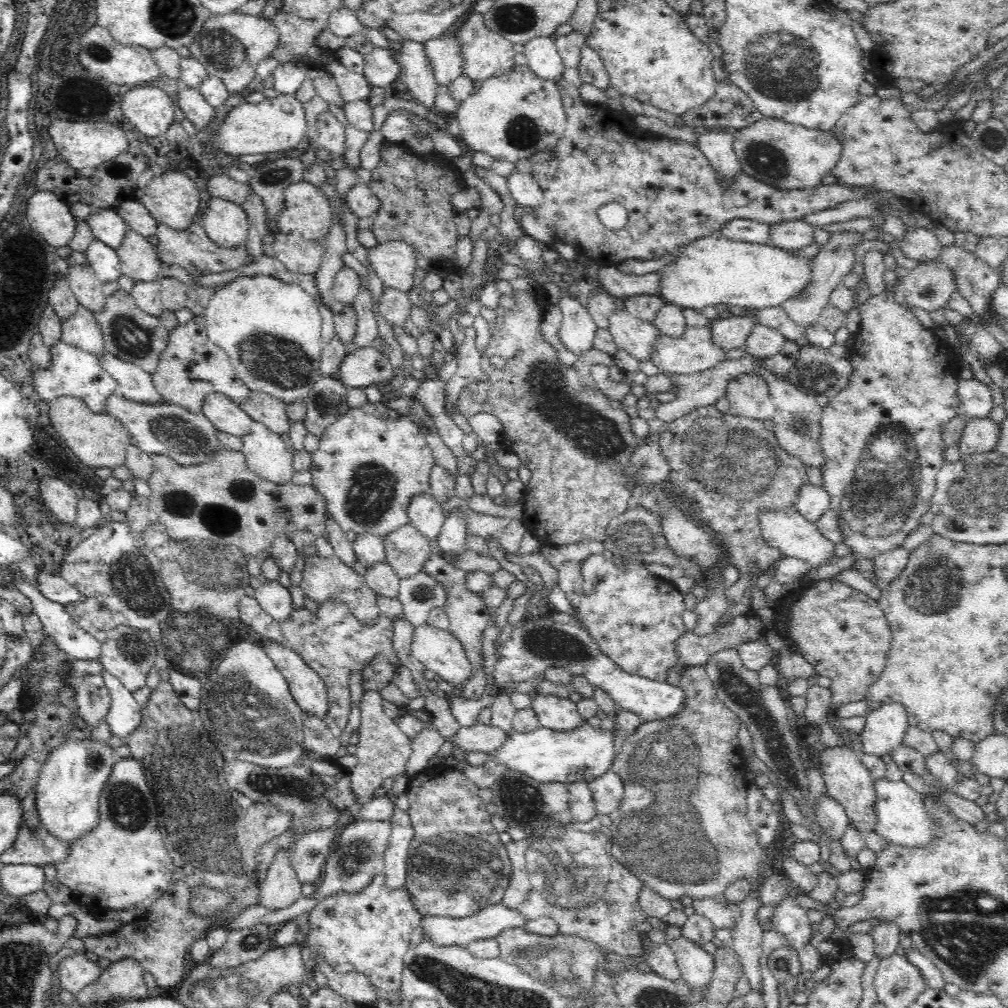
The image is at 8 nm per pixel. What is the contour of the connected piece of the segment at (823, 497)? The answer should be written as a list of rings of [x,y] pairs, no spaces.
[[[807,481],[798,492],[795,507],[806,521],[816,524],[822,514],[831,509],[831,498],[823,486],[818,487]]]

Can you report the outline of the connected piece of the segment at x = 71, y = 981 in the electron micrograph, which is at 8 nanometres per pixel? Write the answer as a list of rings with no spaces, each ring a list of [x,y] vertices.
[[[79,953],[72,955],[58,964],[60,988],[65,993],[65,997],[73,997],[98,980],[102,971],[96,961],[90,961],[85,955]]]

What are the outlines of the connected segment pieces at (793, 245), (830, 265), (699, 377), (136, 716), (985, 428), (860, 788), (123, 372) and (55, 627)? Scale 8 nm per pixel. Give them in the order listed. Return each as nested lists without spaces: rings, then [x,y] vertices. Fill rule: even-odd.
[[[802,219],[770,225],[771,244],[784,250],[794,251],[814,244],[814,227]]]
[[[844,231],[832,233],[828,242],[821,246],[819,253],[810,258],[812,274],[810,274],[808,286],[806,286],[800,294],[788,298],[788,300],[784,301],[784,304],[781,304],[781,307],[796,324],[806,329],[808,326],[812,326],[812,324],[816,324],[816,322],[820,320],[822,310],[824,310],[824,307],[828,306],[828,302],[830,302],[830,294],[832,294],[836,286],[843,282],[844,278],[846,278],[846,274],[852,272],[852,267],[855,263],[854,248],[856,248],[856,244],[860,244],[862,240],[864,240],[862,234],[856,232]]]
[[[746,352],[741,358],[736,358],[735,360],[725,359],[720,362],[720,364],[717,364],[708,370],[694,374],[669,374],[661,368],[658,368],[652,360],[640,361],[639,369],[647,376],[666,375],[667,377],[670,377],[670,381],[672,381],[673,385],[676,385],[676,388],[678,388],[678,396],[676,396],[676,399],[673,402],[666,402],[666,404],[660,403],[655,409],[656,418],[664,421],[668,428],[672,422],[683,418],[686,414],[698,409],[700,406],[714,405],[719,399],[725,397],[727,385],[732,382],[732,380],[741,374],[758,373],[758,370],[762,368],[763,361],[764,360],[755,358]]]
[[[103,669],[101,675],[111,696],[111,703],[106,716],[111,736],[126,740],[127,736],[137,726],[140,726],[143,707],[113,674]]]
[[[992,418],[973,419],[966,424],[962,438],[959,440],[960,457],[972,454],[985,454],[994,451],[1002,426]]]
[[[850,744],[844,747],[826,748],[823,752],[818,753],[819,766],[827,794],[845,808],[849,821],[858,832],[862,832],[864,836],[872,834],[876,823],[876,812],[874,812],[876,789],[868,768],[860,761],[860,757],[854,753]]]
[[[105,351],[100,356],[100,365],[118,384],[115,394],[118,397],[138,403],[162,403],[163,398],[157,392],[152,375],[131,362],[124,362]]]
[[[8,565],[4,570],[8,571],[11,576],[13,586],[15,586],[17,590],[22,591],[31,600],[33,610],[43,624],[45,634],[48,634],[48,636],[52,637],[52,640],[58,643],[58,646],[68,658],[75,658],[76,660],[100,660],[101,642],[98,642],[92,634],[82,629],[82,627],[78,625],[78,622],[72,619],[72,616],[66,611],[64,605],[48,600],[36,587],[30,584],[18,565]]]

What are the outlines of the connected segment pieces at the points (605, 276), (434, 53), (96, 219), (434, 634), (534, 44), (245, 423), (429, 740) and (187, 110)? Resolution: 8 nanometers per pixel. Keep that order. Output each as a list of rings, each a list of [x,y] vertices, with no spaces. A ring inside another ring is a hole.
[[[600,264],[598,275],[600,290],[610,293],[622,301],[638,294],[657,294],[660,292],[660,273],[650,272],[646,275],[627,274],[615,266]]]
[[[454,30],[432,40],[426,40],[423,49],[428,55],[436,82],[442,89],[462,75],[465,58],[462,42],[454,35]]]
[[[98,209],[87,218],[87,223],[96,240],[117,250],[129,230],[124,218],[115,210]]]
[[[429,624],[414,628],[411,653],[426,670],[434,671],[454,686],[463,686],[473,676],[462,642],[452,633]]]
[[[538,34],[524,45],[523,55],[528,59],[529,69],[538,78],[556,82],[563,77],[564,62],[552,38]]]
[[[222,393],[208,394],[201,412],[218,431],[240,438],[250,433],[253,424],[250,416]]]
[[[423,728],[412,739],[411,753],[404,773],[412,777],[428,768],[428,761],[440,750],[444,742],[445,739],[438,730]]]
[[[179,85],[178,100],[186,118],[192,122],[197,131],[204,130],[216,116],[216,109],[206,102],[200,94],[199,87],[188,88]]]

